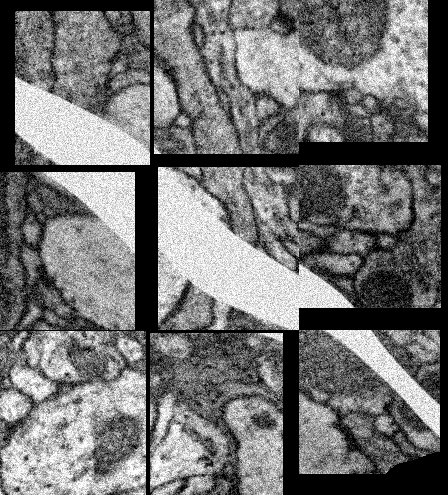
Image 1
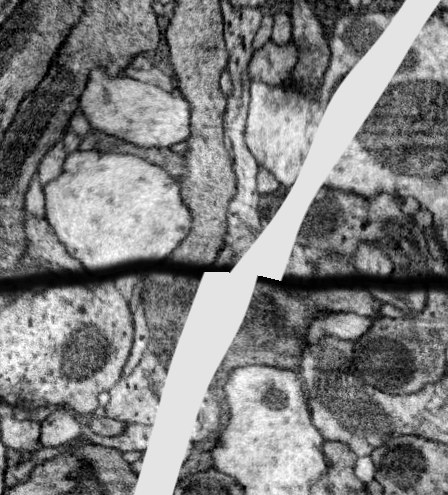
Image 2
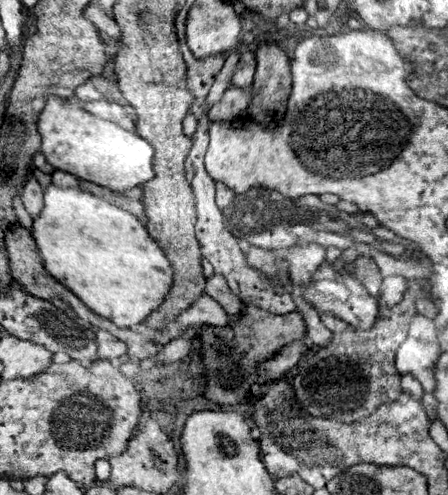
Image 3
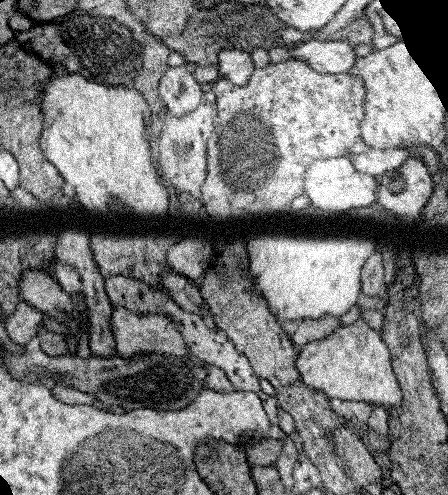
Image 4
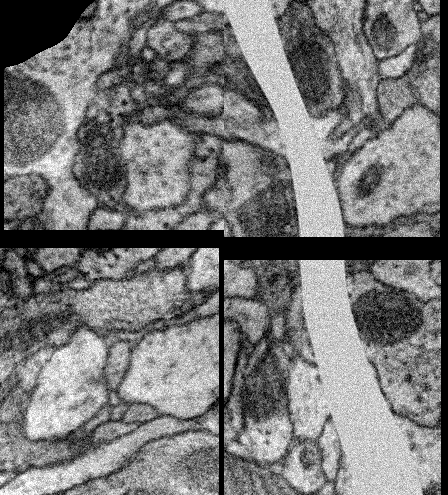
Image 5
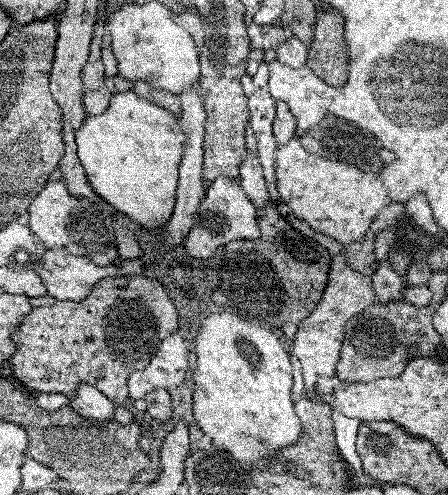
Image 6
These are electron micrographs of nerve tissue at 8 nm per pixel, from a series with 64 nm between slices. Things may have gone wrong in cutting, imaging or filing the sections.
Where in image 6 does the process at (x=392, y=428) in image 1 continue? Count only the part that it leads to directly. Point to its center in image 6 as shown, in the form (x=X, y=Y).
(x=347, y=429)

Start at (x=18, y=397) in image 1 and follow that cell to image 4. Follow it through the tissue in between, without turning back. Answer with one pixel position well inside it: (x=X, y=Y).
(x=372, y=163)

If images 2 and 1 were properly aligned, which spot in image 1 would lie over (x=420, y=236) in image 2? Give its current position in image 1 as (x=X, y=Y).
(x=365, y=117)

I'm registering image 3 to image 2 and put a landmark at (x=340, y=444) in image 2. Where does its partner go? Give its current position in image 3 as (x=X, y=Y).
(x=296, y=482)

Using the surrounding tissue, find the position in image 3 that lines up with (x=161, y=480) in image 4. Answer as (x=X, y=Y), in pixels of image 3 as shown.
(x=321, y=120)

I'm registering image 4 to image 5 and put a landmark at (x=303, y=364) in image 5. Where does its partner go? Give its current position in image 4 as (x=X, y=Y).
(x=304, y=195)

